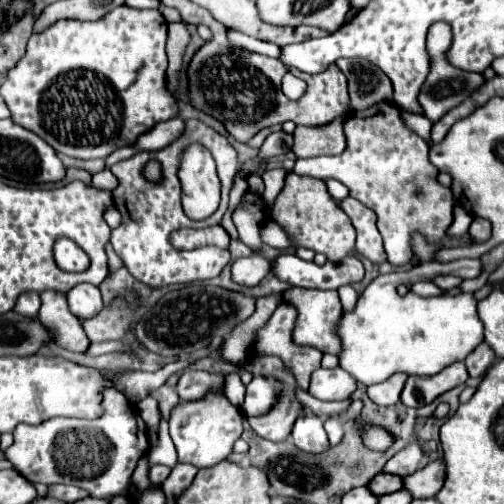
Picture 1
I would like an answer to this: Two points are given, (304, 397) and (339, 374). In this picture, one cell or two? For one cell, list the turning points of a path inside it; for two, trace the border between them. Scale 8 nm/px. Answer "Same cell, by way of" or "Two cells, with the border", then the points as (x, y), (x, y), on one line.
Two cells, with the border (308, 391), (309, 394), (311, 394), (311, 396), (314, 396), (315, 398), (322, 401), (344, 401), (349, 398), (352, 398)

